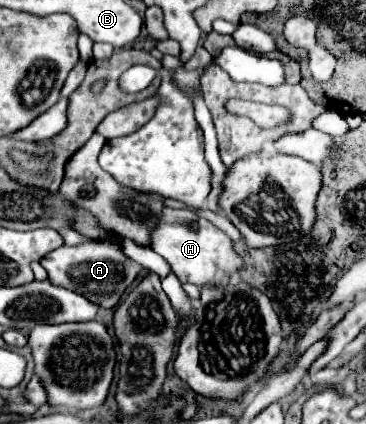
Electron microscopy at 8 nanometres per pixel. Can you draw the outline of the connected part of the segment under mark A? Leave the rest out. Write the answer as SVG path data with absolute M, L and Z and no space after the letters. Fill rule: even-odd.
M87 241L77 247L63 245L51 253L47 253L41 259L41 265L49 273L49 281L55 283L57 287L67 287L89 301L101 305L101 307L115 307L117 301L121 299L123 291L135 281L135 277L141 273L141 267L131 263L129 257L117 249L111 243L101 243L101 241Z

